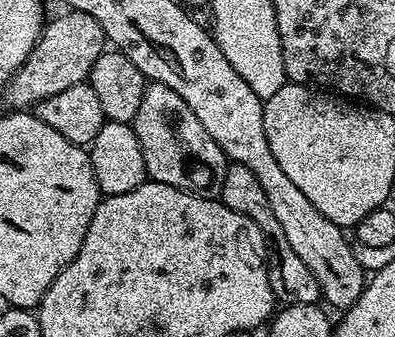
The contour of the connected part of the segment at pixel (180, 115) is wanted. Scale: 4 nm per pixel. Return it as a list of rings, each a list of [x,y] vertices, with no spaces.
[[[151,82],[141,96],[141,108],[137,108],[134,120],[135,135],[145,156],[145,168],[150,181],[169,184],[178,190],[187,190],[201,198],[219,198],[229,165],[221,148],[201,128],[201,120],[193,116],[189,104],[160,82]]]

